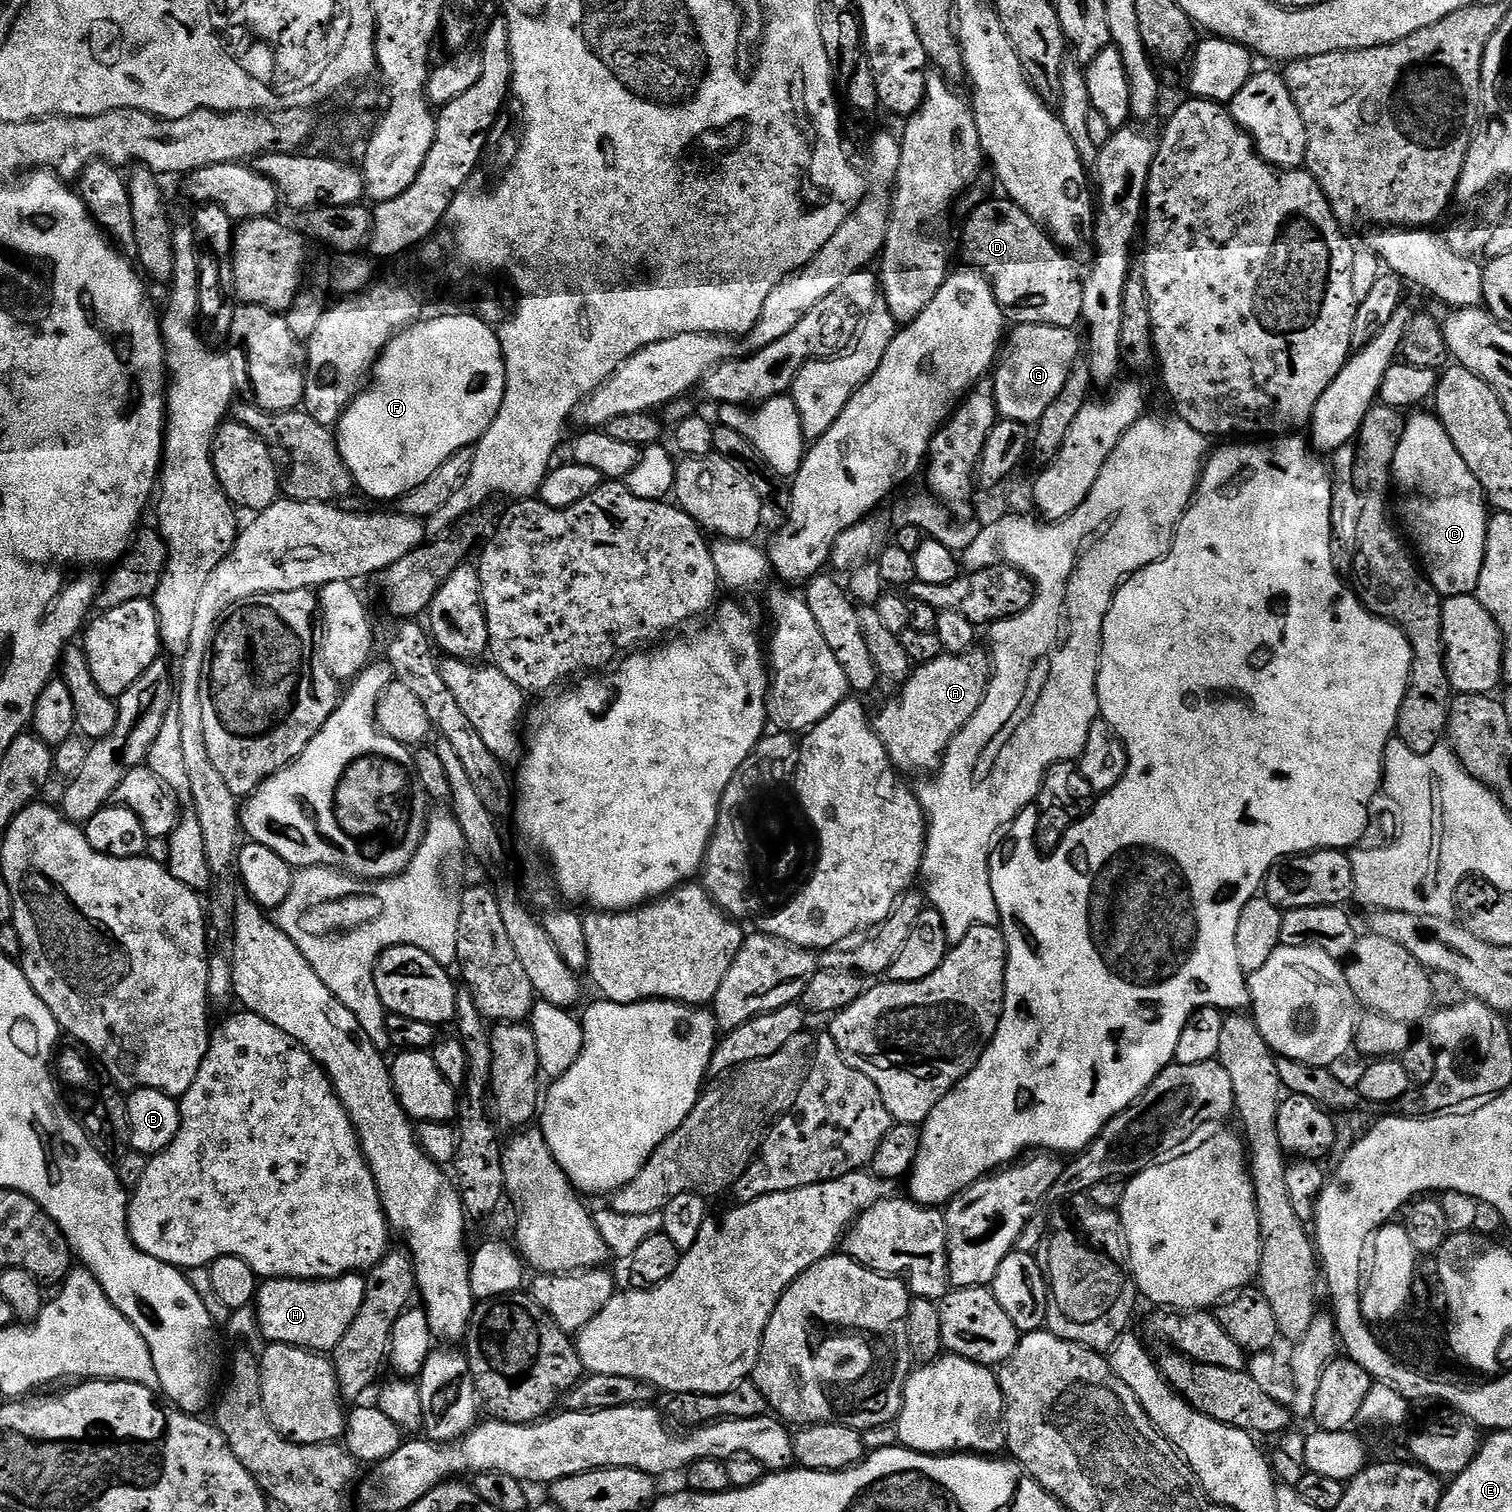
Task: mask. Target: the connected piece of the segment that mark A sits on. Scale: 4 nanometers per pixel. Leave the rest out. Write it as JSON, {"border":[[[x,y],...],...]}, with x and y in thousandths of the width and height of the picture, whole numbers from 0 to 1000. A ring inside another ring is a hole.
{"border":[[[641,430],[637,433],[622,433],[615,438],[608,440],[603,448],[598,452],[595,460],[590,463],[582,472],[578,474],[579,487],[585,491],[587,501],[596,511],[614,511],[618,511],[622,507],[628,491],[644,475],[647,467],[649,467],[651,460],[653,458],[655,449],[655,434],[653,431]]]}

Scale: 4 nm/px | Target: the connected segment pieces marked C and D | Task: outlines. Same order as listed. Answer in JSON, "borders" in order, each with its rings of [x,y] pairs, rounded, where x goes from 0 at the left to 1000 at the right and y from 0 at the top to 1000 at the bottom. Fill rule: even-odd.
{"borders":[[[[944,271],[937,272],[929,277],[929,286],[922,300],[921,314],[923,319],[926,319],[935,328],[934,341],[937,344],[933,345],[931,349],[934,351],[933,359],[937,359],[942,367],[940,376],[944,384],[952,390],[953,395],[973,394],[978,388],[978,382],[981,374],[985,334],[978,316],[972,313],[972,308],[967,306],[967,300],[962,298],[962,292],[959,292],[959,287],[956,287],[952,276],[946,272],[942,272]]],[[[666,131],[661,132],[651,132],[645,136],[643,144],[638,151],[638,169],[641,175],[647,178],[656,187],[659,198],[664,205],[665,210],[670,215],[694,214],[700,217],[712,216],[716,212],[716,187],[715,181],[712,181],[710,170],[702,164],[695,155],[687,148],[685,148],[671,134]]]]}

